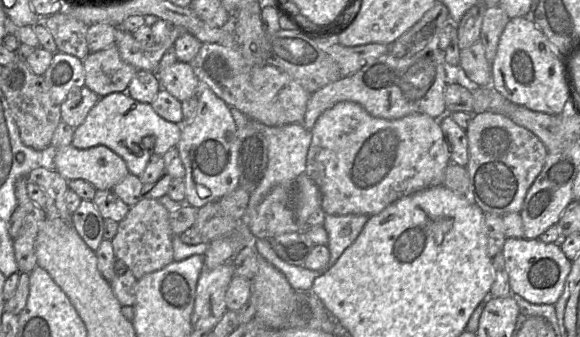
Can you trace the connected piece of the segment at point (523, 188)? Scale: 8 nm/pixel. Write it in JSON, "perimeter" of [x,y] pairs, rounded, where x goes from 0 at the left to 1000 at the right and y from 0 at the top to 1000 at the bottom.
{"perimeter":[[[852,332],[816,338],[803,401],[803,499],[817,599],[836,632],[864,644],[878,632],[897,632],[912,558],[938,496],[945,460],[940,430],[910,383],[891,371],[878,347]]]}

